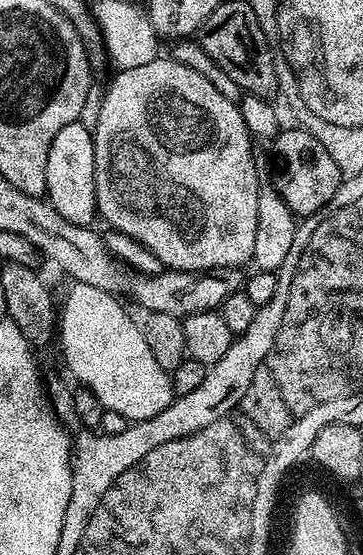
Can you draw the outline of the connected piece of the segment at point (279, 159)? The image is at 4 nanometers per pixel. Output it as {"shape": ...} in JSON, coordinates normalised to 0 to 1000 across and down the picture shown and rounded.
{"shape":[[[829,227],[769,236],[749,254],[755,265],[752,341],[777,353],[813,391],[840,393],[895,375],[942,333],[948,312],[915,292],[915,277],[871,256],[857,238]]]}

